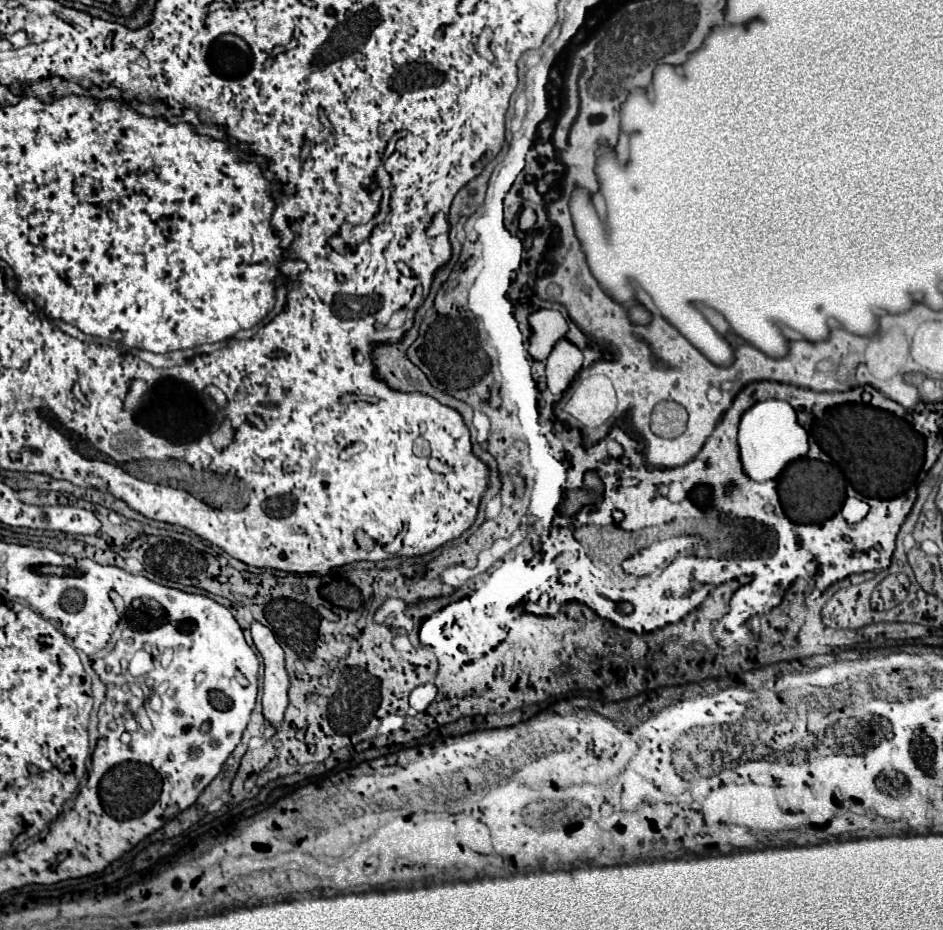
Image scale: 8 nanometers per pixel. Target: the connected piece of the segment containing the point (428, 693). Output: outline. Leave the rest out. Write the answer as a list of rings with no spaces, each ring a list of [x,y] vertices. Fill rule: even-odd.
[[[424,683],[410,693],[410,707],[414,711],[424,711],[434,701],[434,697],[436,697],[436,685]]]

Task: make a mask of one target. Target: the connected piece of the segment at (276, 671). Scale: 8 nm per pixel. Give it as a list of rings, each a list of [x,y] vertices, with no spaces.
[[[252,621],[250,633],[256,649],[264,659],[264,693],[262,693],[262,715],[272,727],[284,723],[284,711],[288,707],[290,677],[284,667],[284,651],[278,645],[274,633],[260,621]]]

